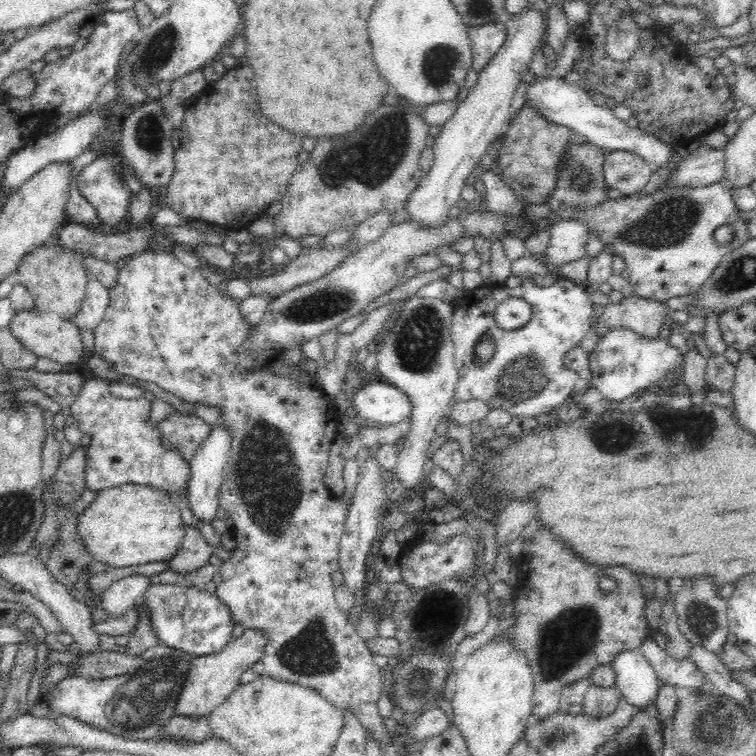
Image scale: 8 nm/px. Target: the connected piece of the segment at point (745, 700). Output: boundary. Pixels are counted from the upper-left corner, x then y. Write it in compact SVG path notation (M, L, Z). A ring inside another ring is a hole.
M691 645L690 660L705 674L707 684L716 687L718 692L732 697L740 707L749 705L748 690L736 679L732 678L730 670L719 659L719 656L712 651L704 649L700 645Z

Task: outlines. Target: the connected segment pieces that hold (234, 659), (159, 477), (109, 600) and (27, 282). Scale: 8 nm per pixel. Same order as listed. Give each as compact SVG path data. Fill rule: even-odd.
M245 628L241 636L228 641L222 650L206 656L195 656L189 662L188 674L179 692L174 715L208 718L209 714L234 692L240 675L261 660L266 642L268 642L268 635L264 631Z
M86 377L80 392L68 406L69 412L78 421L78 430L90 435L92 442L85 456L85 486L93 491L120 486L141 484L158 488L175 500L180 494L187 495L189 462L175 448L165 448L160 441L158 424L150 421L148 395L139 399L123 399L110 393L106 379Z
M134 574L113 582L101 594L100 608L106 610L109 617L119 617L124 614L130 606L142 600L145 592L150 587L149 578Z
M42 244L22 258L12 280L24 285L33 297L35 307L42 313L56 312L62 319L70 320L83 304L88 277L87 270L75 251L65 250L59 244Z

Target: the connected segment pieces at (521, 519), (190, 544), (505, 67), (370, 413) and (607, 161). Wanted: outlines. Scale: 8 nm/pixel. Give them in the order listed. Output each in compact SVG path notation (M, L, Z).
M516 500L502 508L496 516L496 540L499 548L510 542L522 532L522 528L532 520L536 506L530 500Z
M188 526L176 556L168 561L168 568L177 574L192 574L208 563L212 547L199 528Z
M530 5L524 12L513 17L503 18L507 28L506 40L500 50L493 56L492 60L479 72L477 80L466 99L458 104L452 118L442 125L442 130L434 139L433 152L434 163L417 187L408 195L405 201L406 214L412 222L419 224L422 228L440 228L446 224L450 208L460 200L460 192L466 184L466 178L474 174L474 168L478 166L481 156L487 151L500 133L504 132L504 124L511 113L511 104L514 92L520 86L522 75L528 72L532 56L543 46L545 40L546 21L544 12L532 8Z
M372 379L353 395L357 419L367 425L386 426L410 419L412 403L408 395L383 380Z
M626 150L609 151L604 158L604 180L610 188L626 195L639 193L652 176L654 168L646 161Z

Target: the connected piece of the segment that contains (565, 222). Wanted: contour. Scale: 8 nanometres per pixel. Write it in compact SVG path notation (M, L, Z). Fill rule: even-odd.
M562 219L551 226L548 248L544 254L546 265L557 272L563 264L586 256L586 242L590 232L578 219Z

